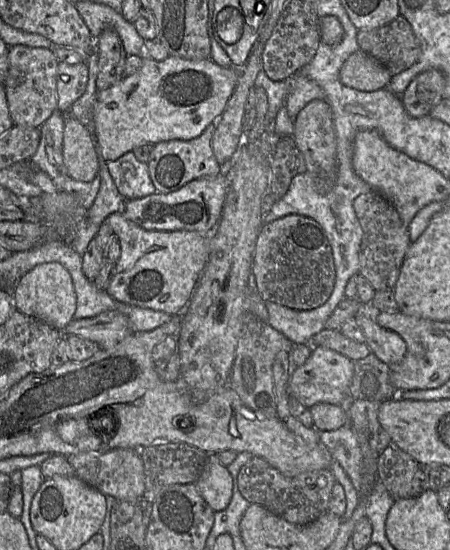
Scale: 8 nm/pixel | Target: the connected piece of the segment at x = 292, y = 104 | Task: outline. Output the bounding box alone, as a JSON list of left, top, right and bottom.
[284,72,324,122]

